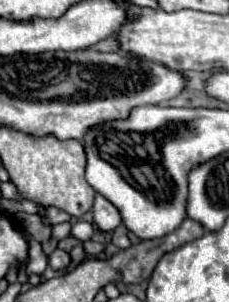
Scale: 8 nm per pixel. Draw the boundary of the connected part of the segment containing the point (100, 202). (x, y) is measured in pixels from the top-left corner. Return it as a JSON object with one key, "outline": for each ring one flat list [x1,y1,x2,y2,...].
{"outline":[[95,195,95,205,93,205,93,215,95,223,101,231,113,231,121,225,121,215,113,203,109,203,103,195]]}

